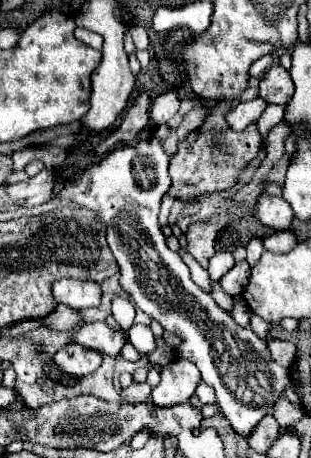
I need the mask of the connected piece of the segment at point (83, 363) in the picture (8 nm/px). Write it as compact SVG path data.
M68 344L66 348L58 350L52 360L56 362L56 366L62 372L66 372L74 378L84 378L84 376L88 376L100 368L102 354L98 354L96 350L82 348L78 344Z

